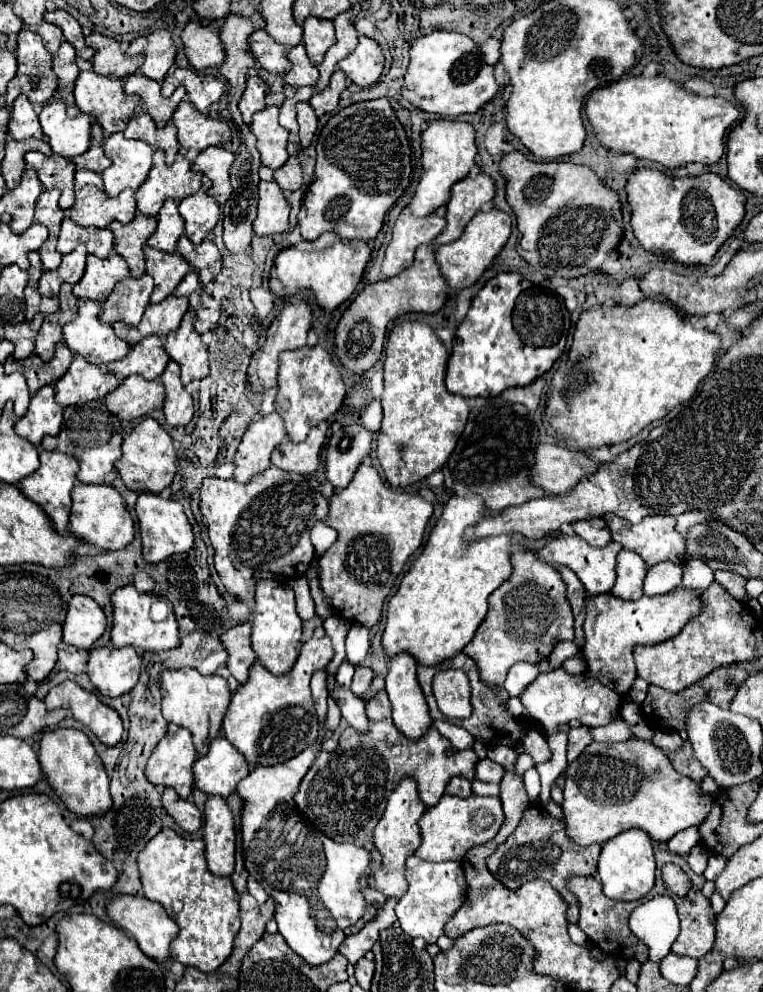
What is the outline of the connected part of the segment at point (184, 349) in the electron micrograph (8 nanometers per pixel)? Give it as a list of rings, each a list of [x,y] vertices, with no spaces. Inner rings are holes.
[[[189,309],[179,325],[165,339],[165,349],[173,361],[181,365],[181,381],[189,383],[193,379],[203,379],[209,375],[207,347],[201,341],[201,335],[193,327],[195,311]]]

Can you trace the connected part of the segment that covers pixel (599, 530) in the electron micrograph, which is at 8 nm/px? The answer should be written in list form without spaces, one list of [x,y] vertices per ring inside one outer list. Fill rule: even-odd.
[[[591,517],[573,523],[573,531],[593,547],[605,547],[611,541],[607,523],[601,517]]]

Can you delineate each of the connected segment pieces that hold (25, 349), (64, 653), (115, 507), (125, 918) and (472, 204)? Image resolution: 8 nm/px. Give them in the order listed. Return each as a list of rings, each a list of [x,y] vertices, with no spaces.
[[[37,313],[33,321],[23,321],[23,323],[17,323],[17,325],[7,325],[3,329],[3,337],[9,339],[11,343],[15,343],[13,357],[17,361],[27,359],[29,355],[35,353],[35,337],[39,333],[43,317],[45,317],[43,313]]]
[[[61,643],[61,647],[59,647],[59,665],[61,665],[61,669],[79,675],[79,673],[85,671],[87,659],[89,659],[89,651],[79,651],[73,645]]]
[[[77,483],[73,487],[73,507],[71,507],[71,521],[69,521],[69,533],[81,537],[85,543],[97,545],[103,551],[107,549],[121,549],[133,541],[135,535],[135,523],[133,517],[121,497],[121,493],[113,485],[83,485]]]
[[[115,895],[109,903],[107,903],[107,915],[113,919],[113,923],[121,929],[125,929],[129,935],[133,935],[139,943],[139,949],[149,955],[151,959],[165,963],[169,961],[169,949],[171,949],[171,941],[177,937],[179,927],[177,923],[167,915],[167,911],[149,899],[141,899],[141,897],[133,897],[133,895]]]
[[[479,173],[477,177],[461,179],[451,189],[451,199],[447,203],[447,227],[435,239],[435,245],[443,245],[455,241],[471,217],[485,205],[491,203],[495,197],[495,181],[487,173]]]

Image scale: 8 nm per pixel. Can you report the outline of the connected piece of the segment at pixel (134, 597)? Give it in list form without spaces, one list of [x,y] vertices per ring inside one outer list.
[[[125,585],[113,593],[113,629],[111,641],[115,647],[131,645],[141,651],[167,651],[179,647],[179,625],[169,599],[139,593],[133,585]]]

